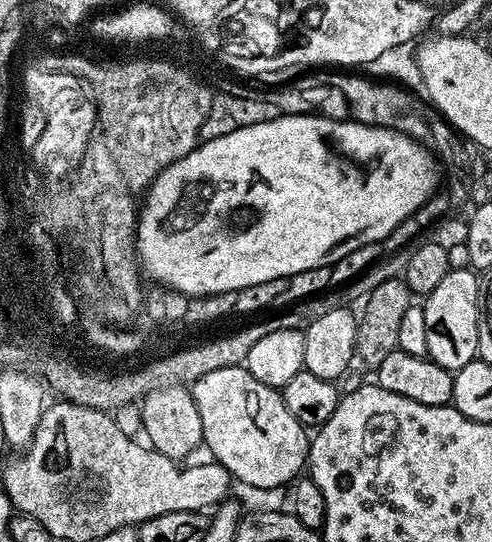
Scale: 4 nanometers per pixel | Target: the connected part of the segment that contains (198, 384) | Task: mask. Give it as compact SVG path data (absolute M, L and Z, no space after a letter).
M231 365L230 367L222 367L218 371L210 371L210 375L202 375L202 379L193 381L190 386L190 392L194 403L198 407L198 415L202 415L202 427L204 428L204 445L213 453L215 464L226 467L226 471L230 471L233 478L242 484L252 484L256 488L275 489L279 490L282 485L295 482L301 476L300 468L305 468L308 459L308 447L310 444L310 437L305 426L298 423L298 419L294 419L294 415L290 415L290 411L286 411L286 403L283 396L277 390L271 389L266 383L258 383L258 379L254 379L254 375L250 375L247 367L239 365Z

